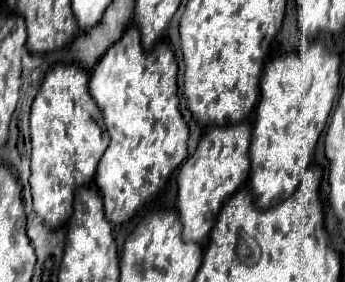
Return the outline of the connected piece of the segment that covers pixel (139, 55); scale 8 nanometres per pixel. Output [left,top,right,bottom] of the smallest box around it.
[90,25,188,223]

